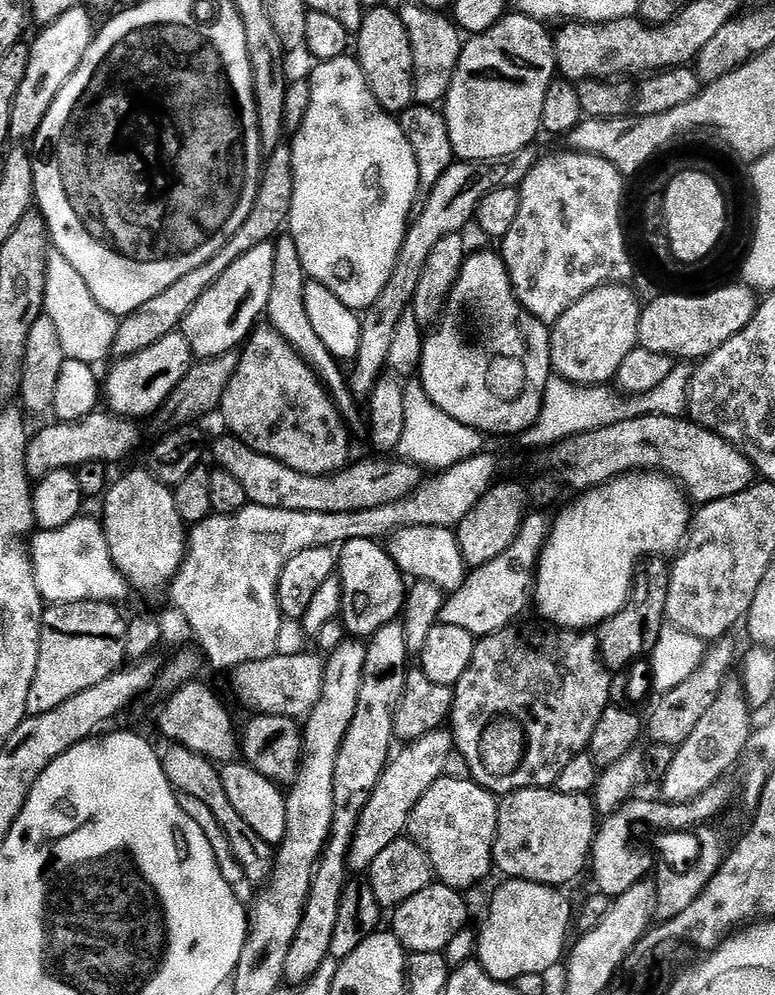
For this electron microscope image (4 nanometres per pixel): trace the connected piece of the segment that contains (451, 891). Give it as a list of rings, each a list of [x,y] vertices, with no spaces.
[[[433,882],[426,886],[426,890],[418,890],[414,898],[406,898],[402,906],[395,908],[391,913],[390,930],[398,938],[405,953],[444,952],[450,946],[451,940],[469,927],[468,904],[464,901],[464,896],[463,891]]]

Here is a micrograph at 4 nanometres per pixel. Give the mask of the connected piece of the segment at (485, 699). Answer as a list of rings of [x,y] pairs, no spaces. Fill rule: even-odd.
[[[509,626],[498,630],[489,636],[481,636],[474,646],[474,658],[470,658],[470,666],[466,666],[466,674],[454,686],[452,693],[452,714],[458,714],[458,720],[462,724],[462,716],[468,716],[470,722],[476,722],[482,718],[482,714],[488,716],[492,712],[480,732],[480,744],[478,744],[478,758],[484,768],[484,776],[490,776],[490,772],[496,774],[496,793],[497,797],[503,798],[510,792],[517,792],[523,788],[551,788],[555,785],[558,774],[562,774],[562,769],[570,763],[570,758],[574,758],[579,752],[587,749],[590,738],[594,734],[594,726],[598,726],[598,718],[613,703],[612,699],[612,681],[613,673],[609,672],[608,667],[604,665],[604,660],[600,656],[600,638],[592,630],[573,630],[571,628],[556,628],[543,626],[544,628],[516,628],[520,626]]]

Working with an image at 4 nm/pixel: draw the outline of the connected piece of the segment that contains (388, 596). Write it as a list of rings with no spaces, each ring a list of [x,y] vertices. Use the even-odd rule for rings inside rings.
[[[354,538],[339,545],[338,575],[342,582],[342,619],[353,637],[371,638],[403,613],[406,577],[383,543]]]

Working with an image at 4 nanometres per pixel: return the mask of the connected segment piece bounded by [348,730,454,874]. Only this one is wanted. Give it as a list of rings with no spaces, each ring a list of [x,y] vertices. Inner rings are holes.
[[[448,730],[431,732],[401,748],[404,749],[389,759],[387,768],[374,786],[374,794],[370,794],[370,802],[366,802],[366,810],[362,810],[358,818],[358,826],[348,850],[349,873],[367,873],[374,858],[378,858],[378,854],[382,854],[390,842],[401,839],[407,833],[408,819],[414,806],[418,806],[422,794],[426,794],[426,790],[430,790],[430,786],[444,776],[444,766],[454,751],[452,734]]]

